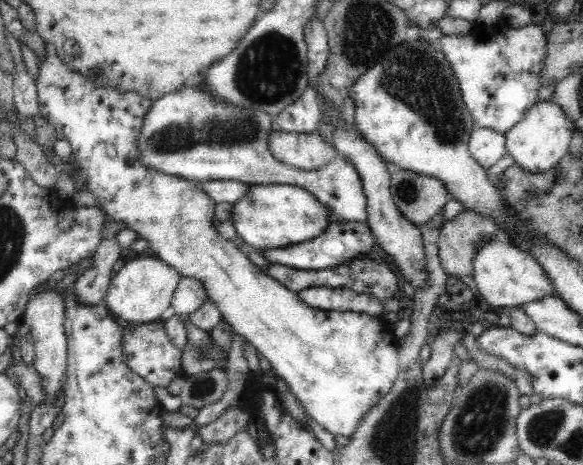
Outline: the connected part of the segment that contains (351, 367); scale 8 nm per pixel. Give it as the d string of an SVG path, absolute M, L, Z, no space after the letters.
M46 44L46 54L44 54L44 61L40 64L40 76L36 80L36 87L38 88L38 103L40 103L39 117L47 118L50 124L56 128L58 132L58 139L66 139L70 141L72 145L73 157L79 167L83 178L87 183L88 190L92 192L98 202L100 202L100 208L102 213L106 215L107 221L124 222L127 228L134 230L142 240L148 242L147 247L162 259L168 266L175 268L181 277L188 277L191 279L198 279L203 282L206 292L208 293L209 300L216 303L218 310L221 312L221 318L230 324L233 328L233 332L237 332L246 338L251 345L253 345L260 355L264 356L271 364L271 368L278 376L281 376L288 385L290 391L294 393L294 396L303 404L305 411L310 415L311 420L319 424L326 432L330 432L332 436L346 436L350 438L359 427L363 418L367 415L370 409L374 409L380 402L383 396L389 393L389 390L393 387L394 381L399 375L399 356L396 346L396 338L392 334L392 325L390 320L378 321L378 317L370 317L370 315L361 312L340 312L336 310L323 311L308 306L298 293L288 290L288 288L282 286L272 279L268 275L264 275L260 269L246 257L240 249L232 243L230 240L224 239L216 227L214 227L214 206L215 203L200 189L197 181L190 181L176 176L162 175L156 171L150 171L136 159L138 156L138 150L135 148L135 141L138 139L138 134L142 129L142 117L146 115L146 112L150 110L150 106L153 104L150 100L144 100L142 96L139 96L136 92L128 92L121 94L114 88L110 90L101 90L101 88L95 88L93 80L89 78L83 78L80 74L72 74L68 66L65 66L60 59L60 53L54 51L54 47L50 44Z

